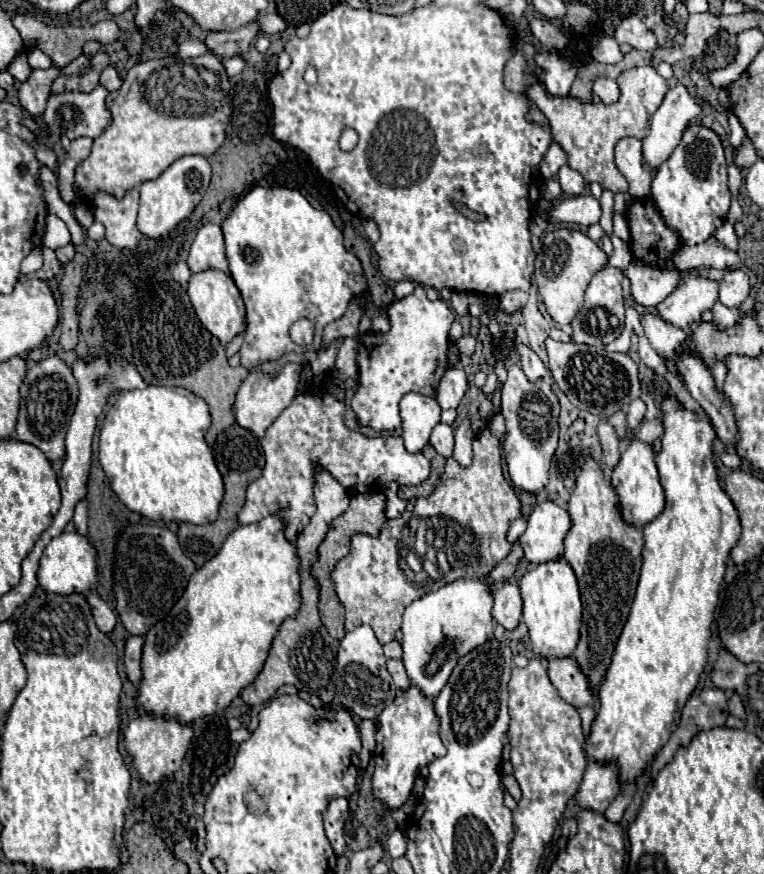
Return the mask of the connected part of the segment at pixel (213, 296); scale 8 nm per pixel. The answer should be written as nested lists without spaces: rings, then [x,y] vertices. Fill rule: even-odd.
[[[206,270],[206,272],[192,274],[192,278],[188,282],[188,296],[190,296],[190,302],[192,302],[198,318],[206,326],[206,330],[210,334],[214,334],[224,346],[236,334],[240,334],[244,330],[244,302],[242,302],[240,290],[236,288],[234,280],[230,276],[226,276],[224,272]]]

